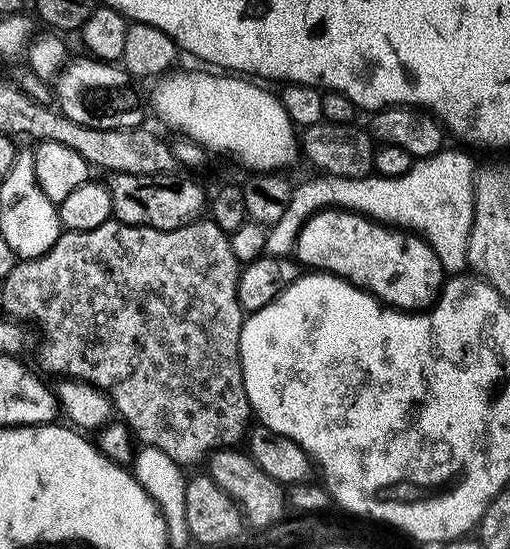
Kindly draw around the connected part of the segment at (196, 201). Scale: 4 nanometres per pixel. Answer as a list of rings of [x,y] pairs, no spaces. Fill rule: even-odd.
[[[110,174],[107,186],[111,193],[112,218],[118,223],[174,231],[202,218],[207,207],[207,191],[193,179],[177,179],[172,175]]]

